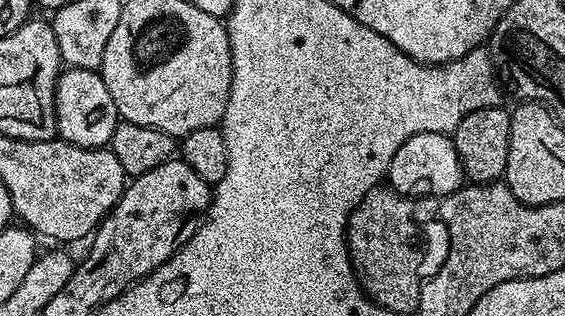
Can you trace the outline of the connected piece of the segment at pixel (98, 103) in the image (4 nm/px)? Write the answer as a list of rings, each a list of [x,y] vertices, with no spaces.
[[[65,68],[56,79],[54,106],[59,140],[84,149],[98,149],[111,142],[118,124],[118,114],[104,78],[97,70]]]

